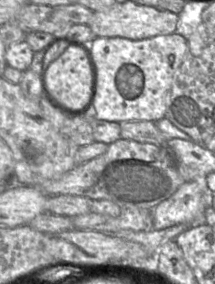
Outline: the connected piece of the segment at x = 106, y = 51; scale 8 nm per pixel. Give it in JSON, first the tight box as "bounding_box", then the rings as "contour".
{"bounding_box":[89,32,188,122],"contour":[[[174,32],[142,40],[95,37],[89,43],[97,67],[94,117],[110,122],[152,121],[166,117],[174,78],[185,59],[188,40]]]}

